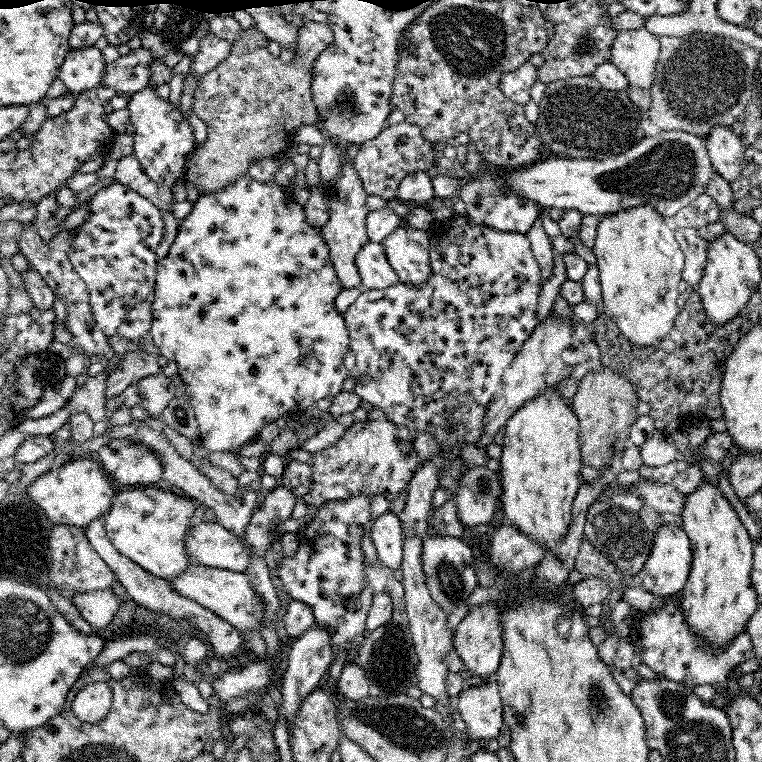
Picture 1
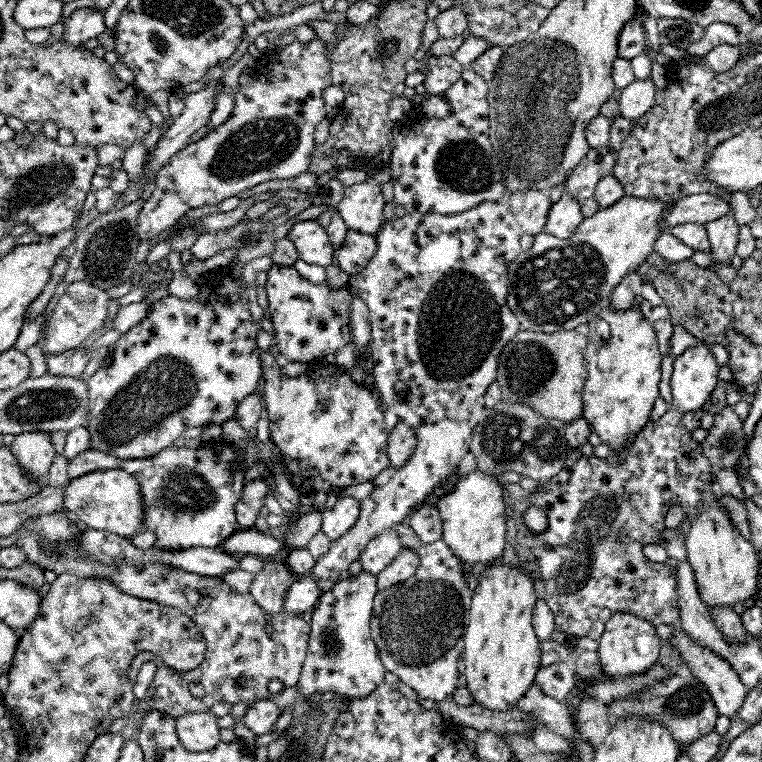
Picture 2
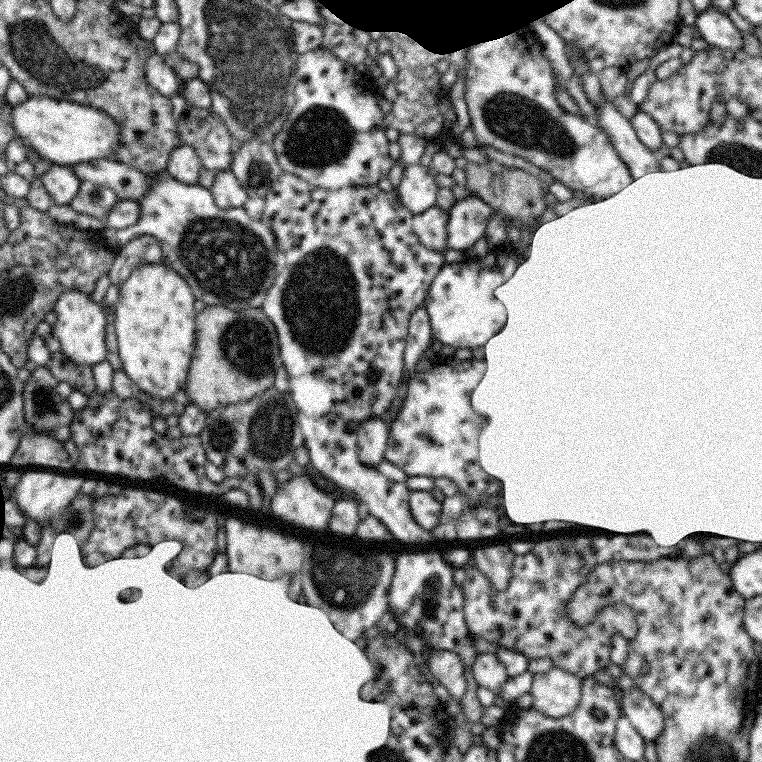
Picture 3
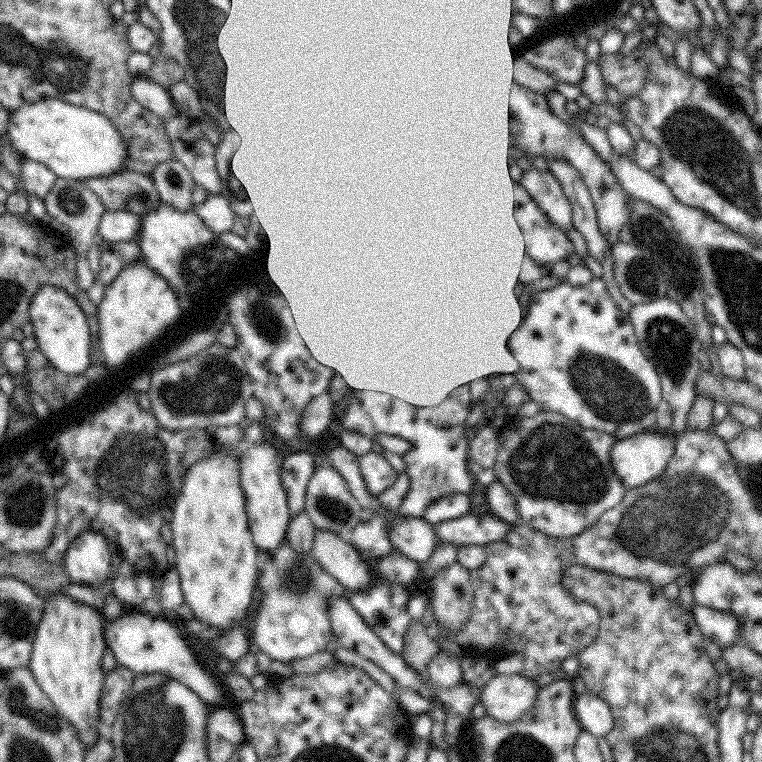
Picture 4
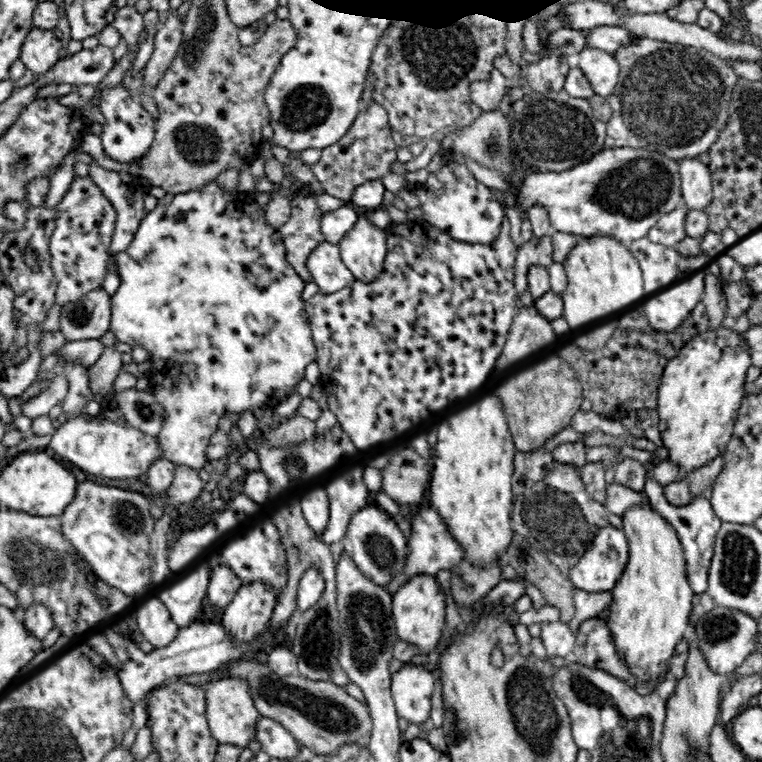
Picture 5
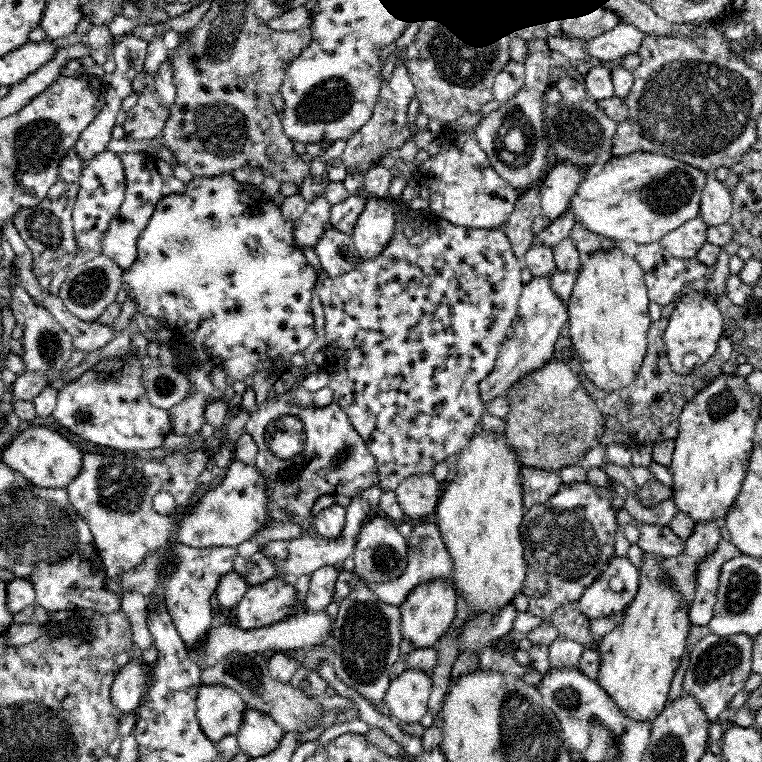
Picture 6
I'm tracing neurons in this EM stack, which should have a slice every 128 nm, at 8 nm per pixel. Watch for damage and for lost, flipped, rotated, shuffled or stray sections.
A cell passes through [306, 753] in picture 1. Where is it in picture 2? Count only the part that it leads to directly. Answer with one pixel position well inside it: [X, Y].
[200, 731]

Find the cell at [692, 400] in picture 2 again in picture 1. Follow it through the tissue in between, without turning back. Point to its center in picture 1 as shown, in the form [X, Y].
[731, 273]

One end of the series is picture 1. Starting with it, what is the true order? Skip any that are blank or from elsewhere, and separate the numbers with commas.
1, 5, 6, 4, 3, 2

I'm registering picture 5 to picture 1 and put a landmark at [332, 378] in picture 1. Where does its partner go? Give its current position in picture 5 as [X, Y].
[293, 384]

